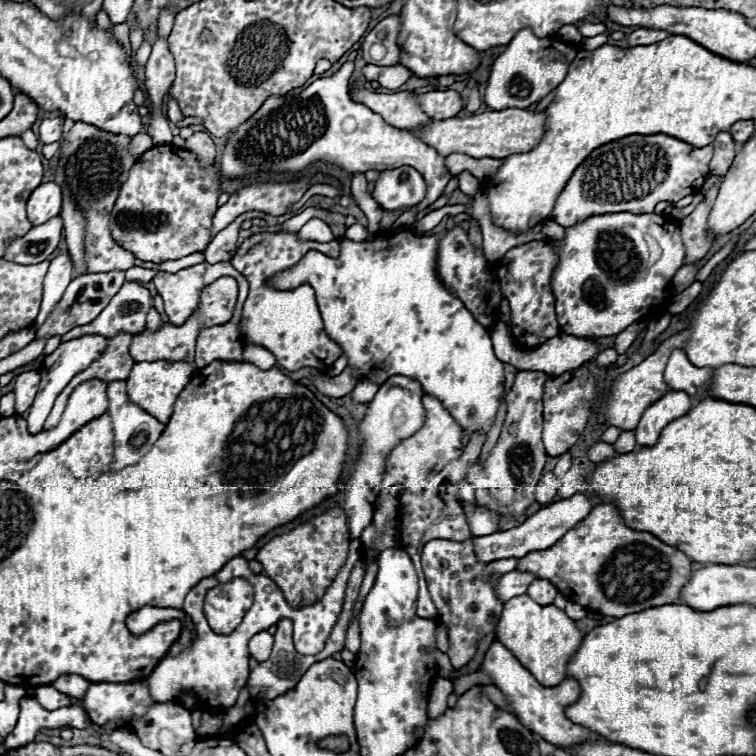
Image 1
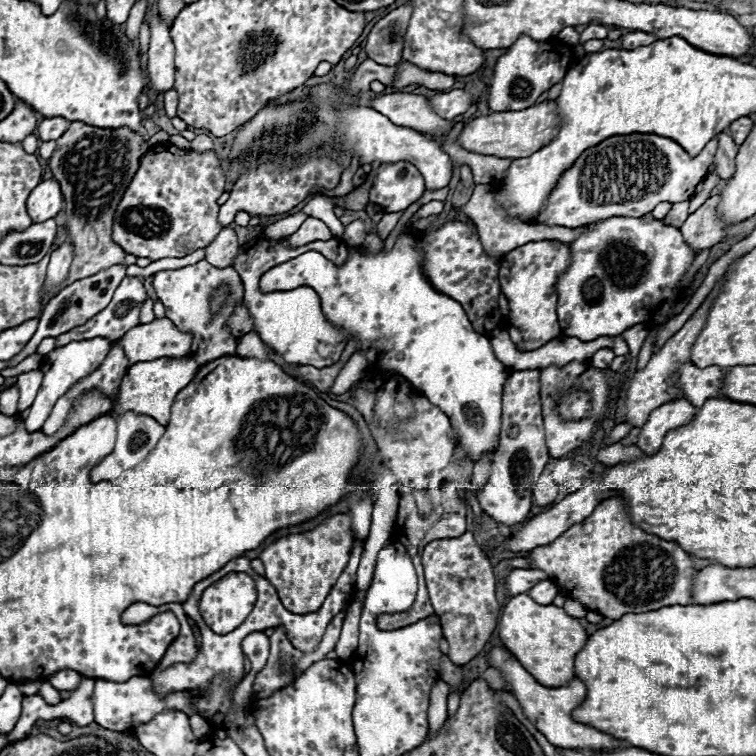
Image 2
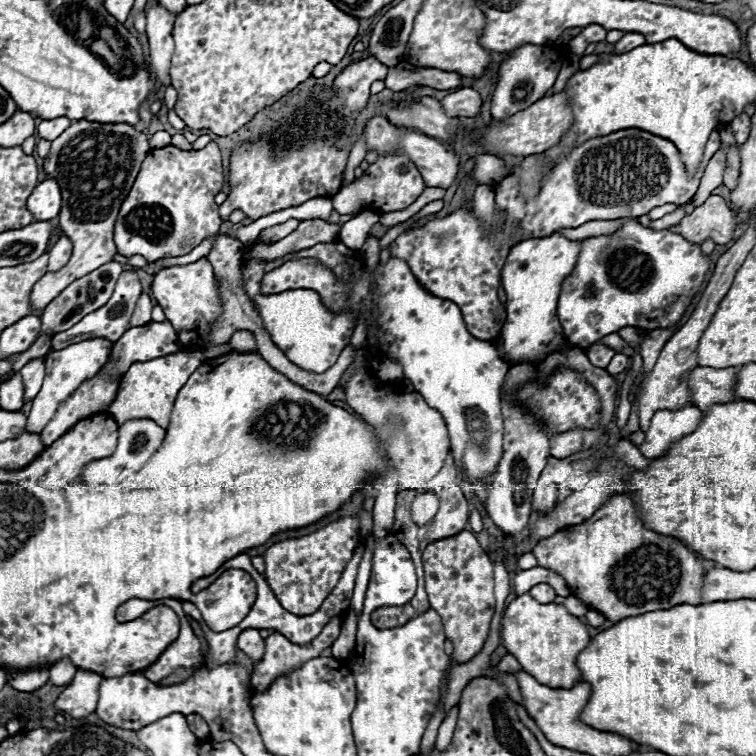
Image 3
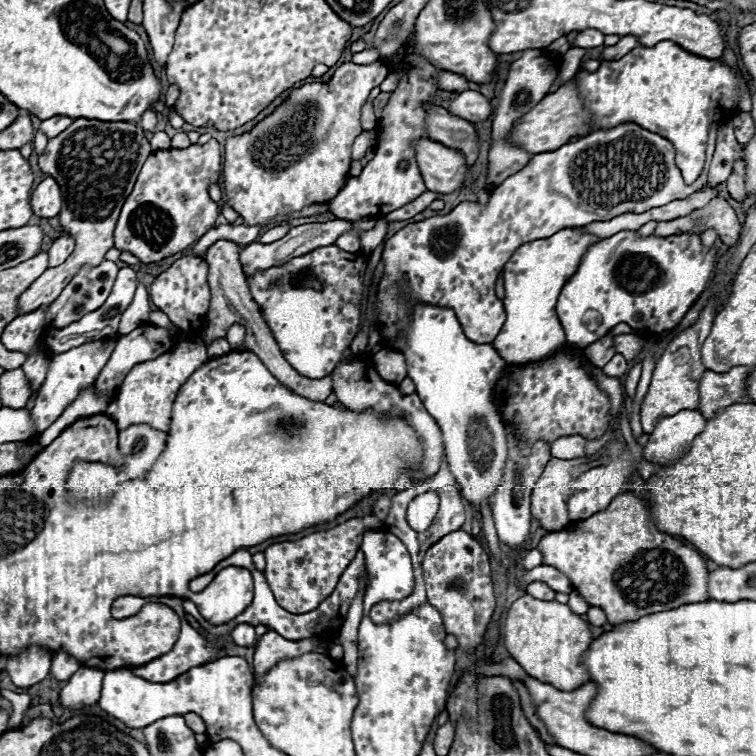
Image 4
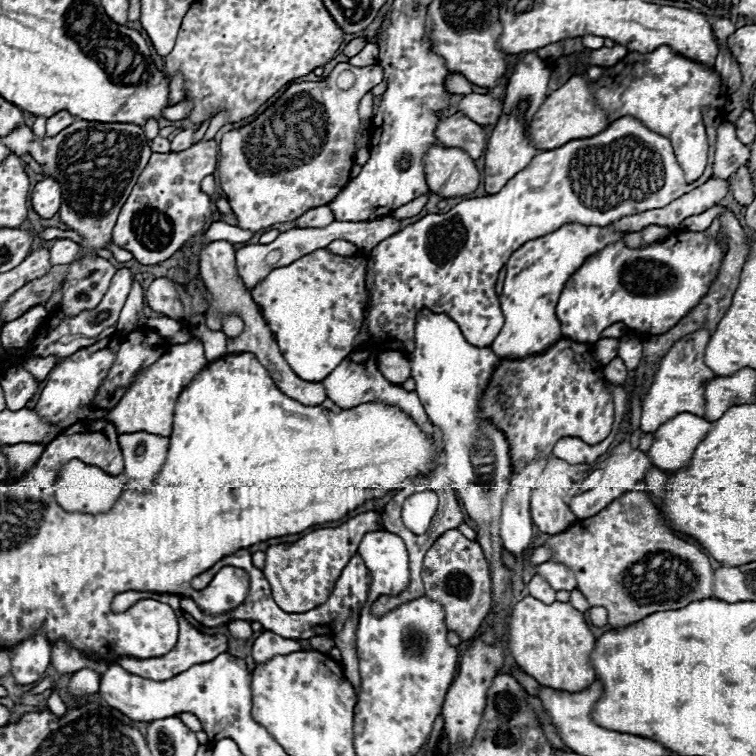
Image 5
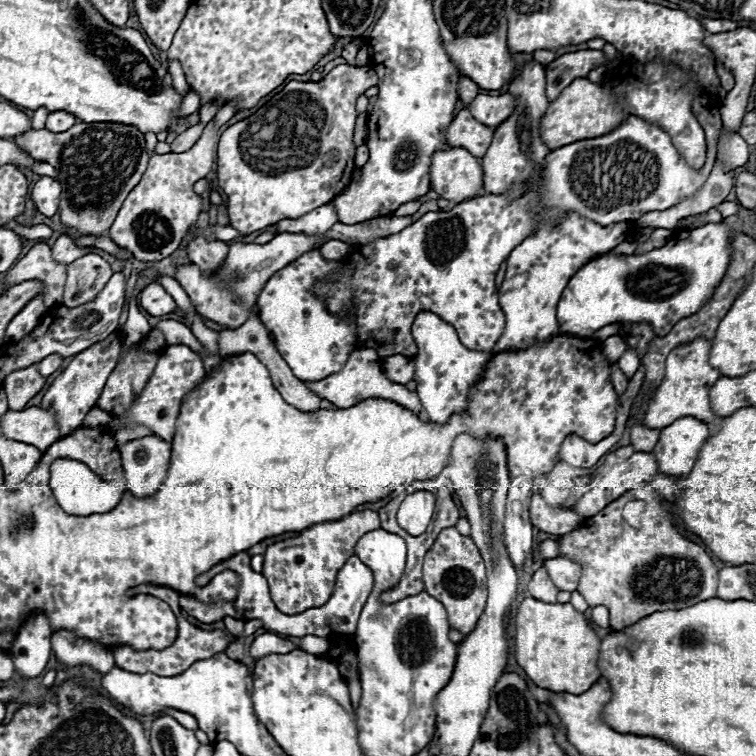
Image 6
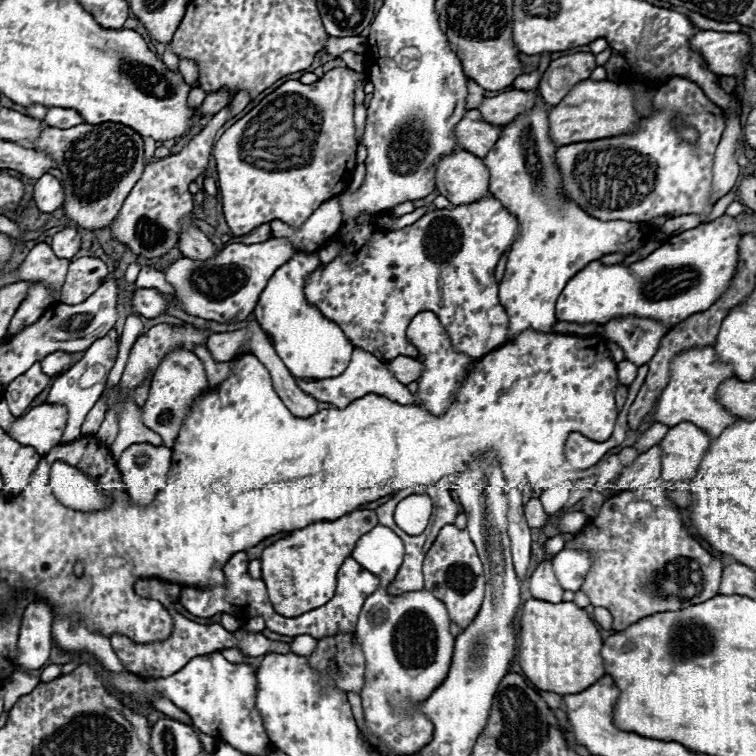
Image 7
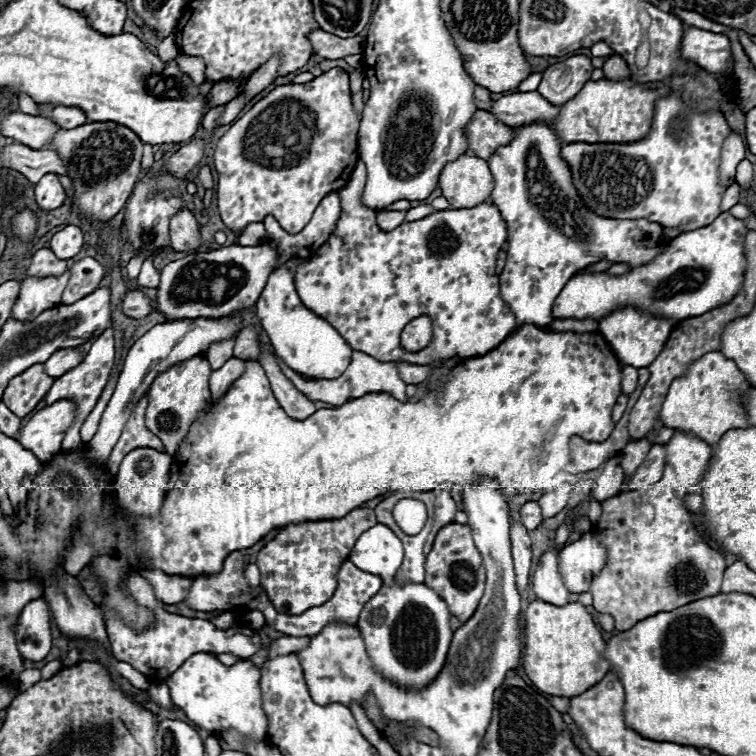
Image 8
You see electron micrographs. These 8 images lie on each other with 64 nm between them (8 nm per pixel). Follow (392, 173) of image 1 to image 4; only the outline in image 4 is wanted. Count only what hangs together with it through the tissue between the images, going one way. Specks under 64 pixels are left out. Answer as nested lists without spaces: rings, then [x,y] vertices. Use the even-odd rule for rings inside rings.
[[[412,32],[402,42],[398,52],[386,60],[388,72],[400,74],[398,86],[396,86],[396,90],[390,92],[390,100],[378,118],[380,134],[378,134],[374,158],[364,166],[360,176],[348,178],[342,192],[338,192],[338,196],[334,200],[330,200],[330,204],[328,204],[328,210],[340,220],[356,222],[360,218],[386,216],[426,192],[412,144],[420,138],[430,138],[426,132],[426,106],[440,104],[436,100],[436,96],[440,92],[438,74],[442,72],[442,68],[428,62],[414,48],[414,44],[416,42],[414,42],[414,32]]]

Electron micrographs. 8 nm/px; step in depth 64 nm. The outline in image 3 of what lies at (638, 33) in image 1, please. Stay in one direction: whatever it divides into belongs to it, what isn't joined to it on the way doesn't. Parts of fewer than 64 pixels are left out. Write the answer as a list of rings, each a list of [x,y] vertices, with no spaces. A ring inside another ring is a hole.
[[[626,32],[626,34],[616,42],[616,46],[614,46],[612,54],[624,54],[624,52],[630,52],[630,50],[634,50],[634,48],[642,46],[642,44],[644,44],[644,36],[642,36],[642,34]]]

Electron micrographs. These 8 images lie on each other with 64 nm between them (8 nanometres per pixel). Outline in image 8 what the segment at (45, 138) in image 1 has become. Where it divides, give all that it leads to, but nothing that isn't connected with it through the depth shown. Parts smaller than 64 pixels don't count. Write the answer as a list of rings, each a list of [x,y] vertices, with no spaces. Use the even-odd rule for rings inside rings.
[[[56,106],[50,112],[50,120],[54,120],[60,128],[76,128],[90,122],[86,120],[86,114],[80,108],[70,108],[70,106]]]

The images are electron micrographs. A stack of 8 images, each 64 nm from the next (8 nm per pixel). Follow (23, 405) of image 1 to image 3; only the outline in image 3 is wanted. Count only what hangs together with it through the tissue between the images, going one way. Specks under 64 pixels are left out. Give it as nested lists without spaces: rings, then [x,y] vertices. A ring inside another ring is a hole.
[[[34,358],[30,360],[22,370],[22,380],[24,380],[24,398],[30,400],[38,394],[38,388],[42,386],[42,380],[46,376],[46,368],[44,368],[44,358]]]

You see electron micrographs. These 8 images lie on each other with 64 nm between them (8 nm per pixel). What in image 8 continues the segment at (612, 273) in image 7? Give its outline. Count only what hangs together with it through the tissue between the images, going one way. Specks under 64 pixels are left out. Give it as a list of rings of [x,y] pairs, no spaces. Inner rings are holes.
[[[722,212],[712,224],[672,238],[670,246],[646,266],[634,268],[622,276],[598,272],[570,278],[554,300],[552,316],[600,320],[624,306],[638,306],[650,314],[672,320],[700,316],[702,312],[728,304],[740,292],[746,274],[744,240],[748,232],[744,220]]]

